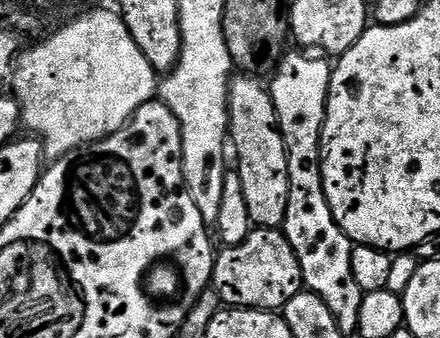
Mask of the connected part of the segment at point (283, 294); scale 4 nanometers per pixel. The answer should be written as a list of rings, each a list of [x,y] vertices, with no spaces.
[[[253,227],[241,244],[215,253],[211,287],[225,305],[234,308],[282,310],[304,288],[302,266],[280,228]]]

